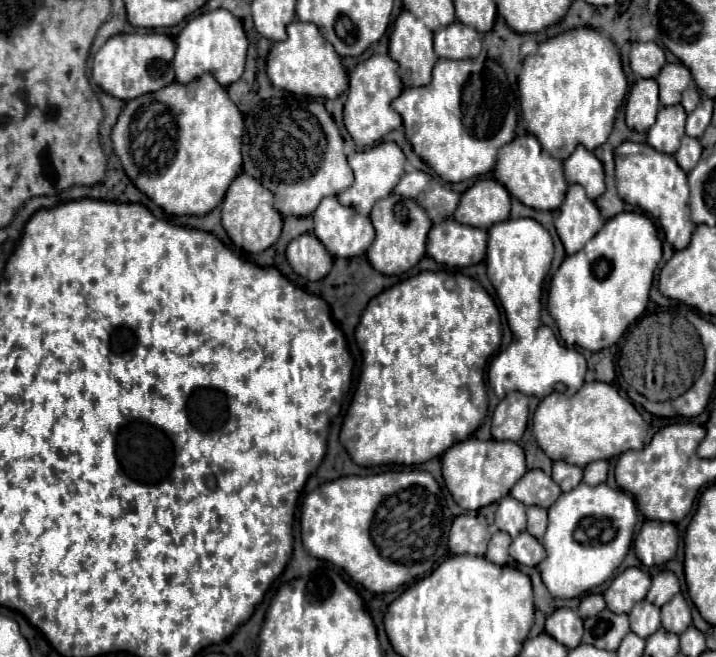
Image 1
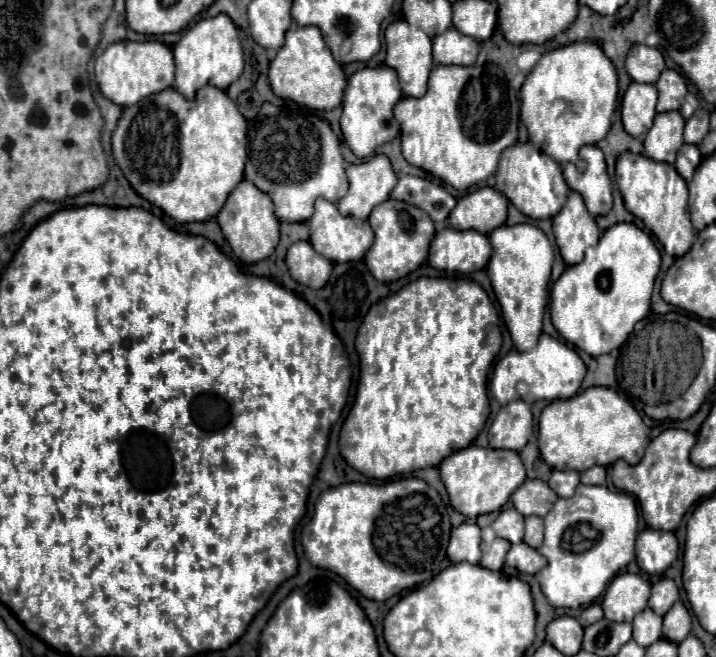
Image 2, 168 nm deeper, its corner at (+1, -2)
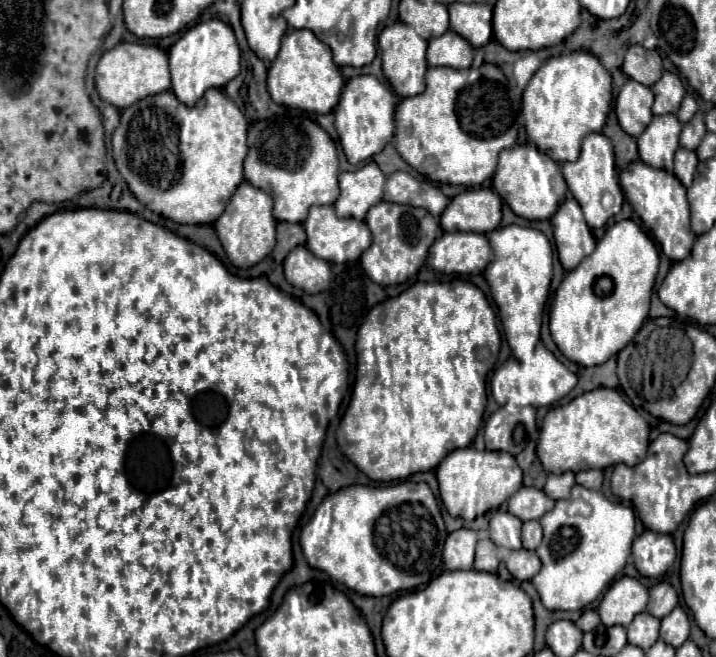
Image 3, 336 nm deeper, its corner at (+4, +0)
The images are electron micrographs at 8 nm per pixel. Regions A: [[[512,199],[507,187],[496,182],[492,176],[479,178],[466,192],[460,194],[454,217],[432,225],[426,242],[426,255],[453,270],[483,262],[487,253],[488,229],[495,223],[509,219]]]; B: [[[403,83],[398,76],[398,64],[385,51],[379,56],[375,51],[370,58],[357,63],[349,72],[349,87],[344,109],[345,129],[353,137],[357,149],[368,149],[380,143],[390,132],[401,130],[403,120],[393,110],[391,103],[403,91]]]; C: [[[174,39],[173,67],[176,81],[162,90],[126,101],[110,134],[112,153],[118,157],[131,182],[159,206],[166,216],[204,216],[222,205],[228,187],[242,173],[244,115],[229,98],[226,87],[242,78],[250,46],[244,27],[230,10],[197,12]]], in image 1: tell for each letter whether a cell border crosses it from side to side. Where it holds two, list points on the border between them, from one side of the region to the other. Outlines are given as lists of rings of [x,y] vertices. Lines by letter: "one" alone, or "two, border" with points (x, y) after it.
A: two, border (452, 218), (466, 225), (482, 227), (487, 231)
B: one
C: two, border (176, 81), (185, 84), (194, 77), (208, 72), (225, 87)

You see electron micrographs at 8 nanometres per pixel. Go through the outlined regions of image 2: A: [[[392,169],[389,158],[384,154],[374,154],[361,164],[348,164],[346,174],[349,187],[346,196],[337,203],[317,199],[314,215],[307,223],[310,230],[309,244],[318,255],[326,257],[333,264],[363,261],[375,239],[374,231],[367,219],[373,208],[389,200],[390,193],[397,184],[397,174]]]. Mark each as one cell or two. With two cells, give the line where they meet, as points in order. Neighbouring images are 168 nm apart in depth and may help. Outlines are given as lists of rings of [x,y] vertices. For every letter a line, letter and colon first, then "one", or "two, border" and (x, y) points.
A: two, border (337, 203), (336, 207), (343, 215), (352, 215), (358, 219), (366, 220)

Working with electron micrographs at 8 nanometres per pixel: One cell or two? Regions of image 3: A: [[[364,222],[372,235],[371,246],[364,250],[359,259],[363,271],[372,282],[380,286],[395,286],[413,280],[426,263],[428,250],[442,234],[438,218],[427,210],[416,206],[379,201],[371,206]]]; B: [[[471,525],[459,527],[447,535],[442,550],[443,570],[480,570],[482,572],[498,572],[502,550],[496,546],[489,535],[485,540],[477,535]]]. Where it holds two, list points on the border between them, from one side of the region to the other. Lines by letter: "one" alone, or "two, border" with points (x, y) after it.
A: one
B: two, border (479, 536), (475, 544), (474, 568)

